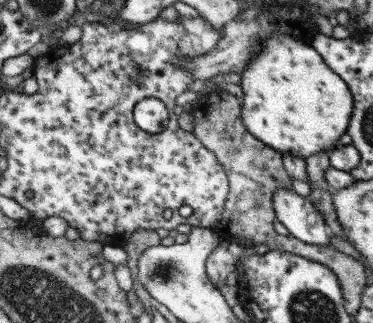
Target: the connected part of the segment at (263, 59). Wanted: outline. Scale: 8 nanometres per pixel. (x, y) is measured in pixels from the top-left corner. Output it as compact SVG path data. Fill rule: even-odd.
M271 33L262 38L260 42L260 49L258 54L255 53L244 66L241 71L241 80L239 80L241 91L243 91L243 103L240 106L240 121L247 129L249 134L252 134L256 139L259 139L263 144L266 144L269 148L280 152L280 154L290 154L297 158L303 159L311 156L319 151L331 152L333 148L340 146L339 137L346 132L346 128L352 113L352 97L351 93L347 89L343 80L336 76L334 72L323 62L319 53L309 44L294 39L289 35L281 35L279 33Z

